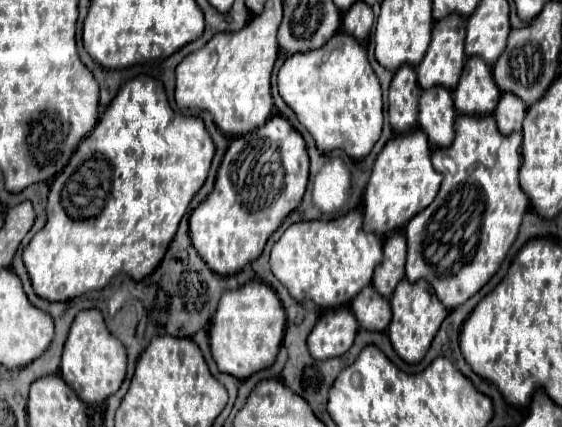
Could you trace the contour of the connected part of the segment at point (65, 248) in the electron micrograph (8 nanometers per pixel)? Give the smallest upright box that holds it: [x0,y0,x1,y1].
[22,79,214,301]

